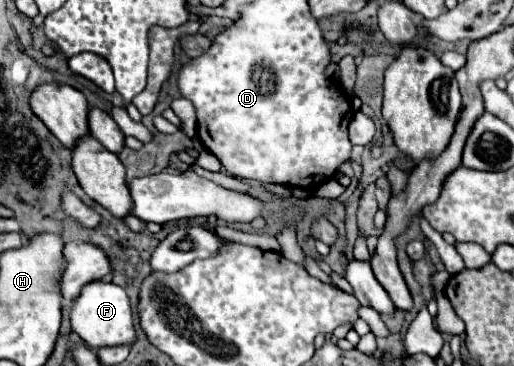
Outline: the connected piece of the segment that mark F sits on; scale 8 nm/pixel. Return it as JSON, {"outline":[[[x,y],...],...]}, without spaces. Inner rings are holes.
{"outline":[[[97,280],[81,290],[71,310],[71,326],[93,350],[103,346],[133,346],[137,340],[129,296],[121,286],[113,282],[105,284]]]}

